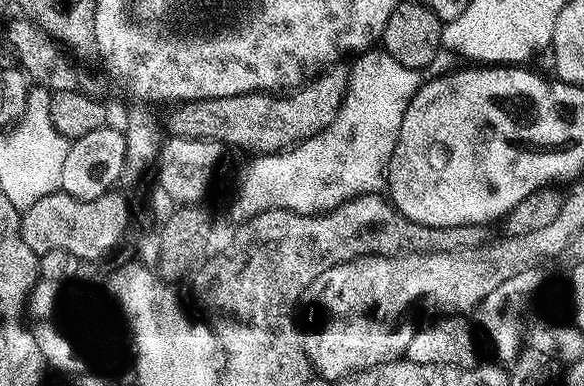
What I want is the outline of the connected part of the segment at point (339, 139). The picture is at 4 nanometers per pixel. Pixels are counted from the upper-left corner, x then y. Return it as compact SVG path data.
M368 49L354 61L354 68L350 67L348 71L346 95L335 119L327 128L289 150L273 155L260 155L249 160L251 163L242 175L238 196L230 207L230 215L235 219L235 224L241 225L265 211L295 211L300 215L321 215L334 211L341 203L347 203L361 195L377 195L387 186L387 167L393 150L396 149L405 110L424 79L410 67L396 66L393 57L384 49Z

